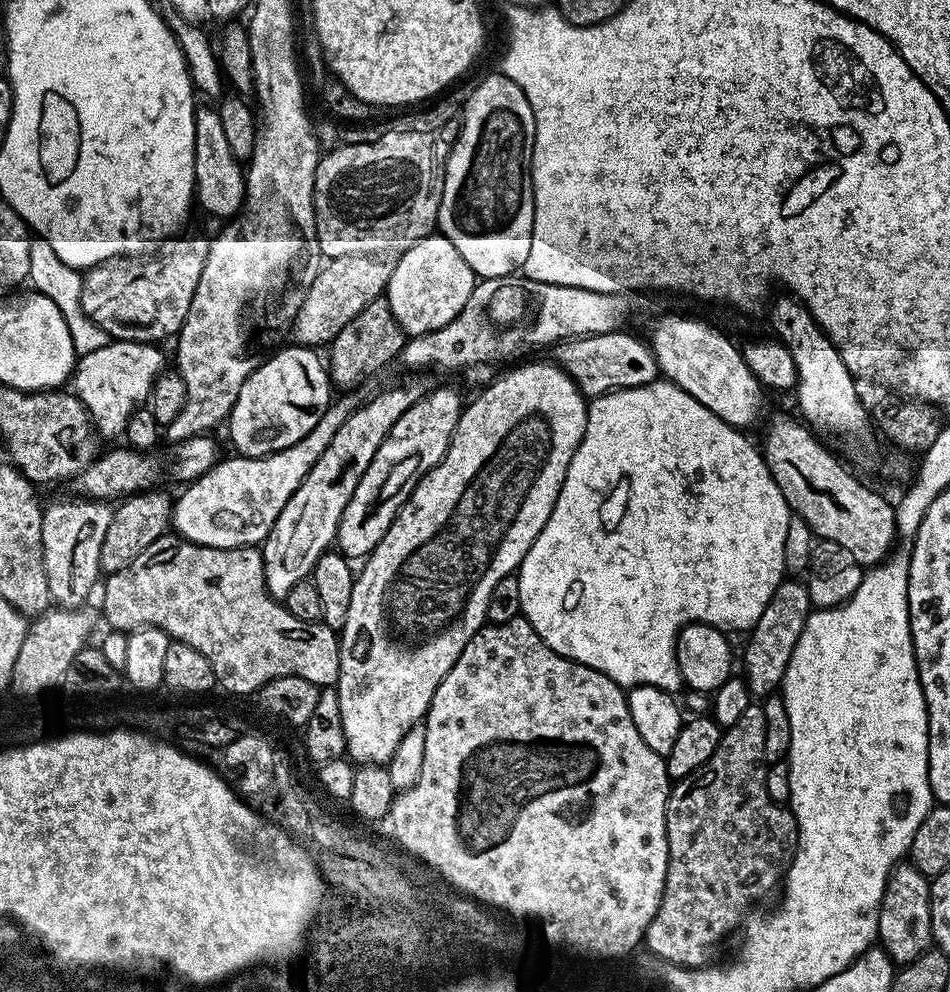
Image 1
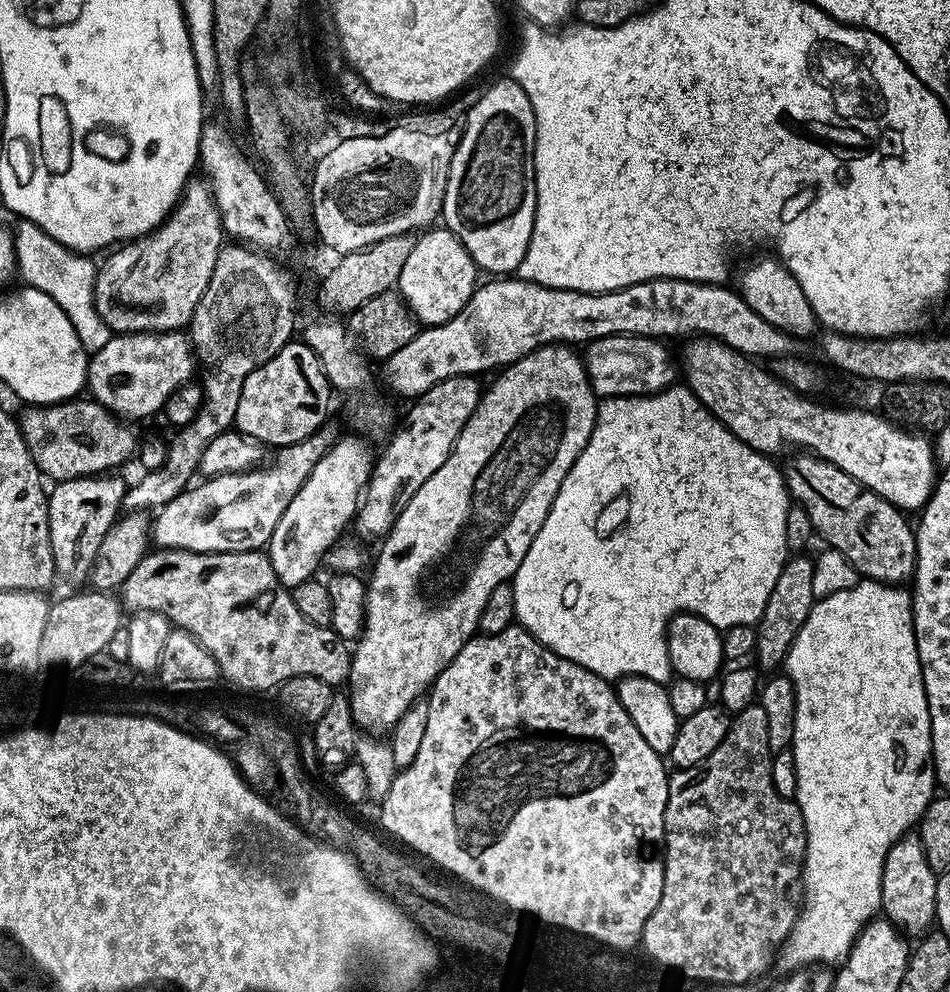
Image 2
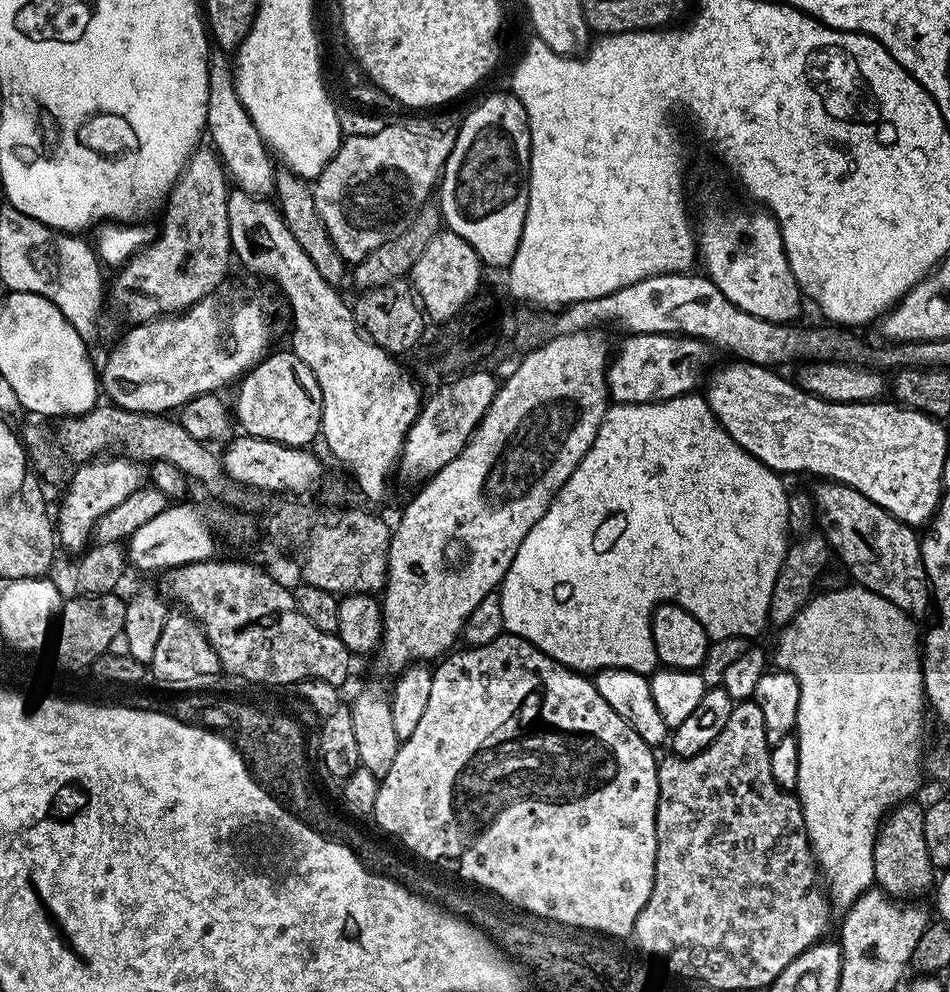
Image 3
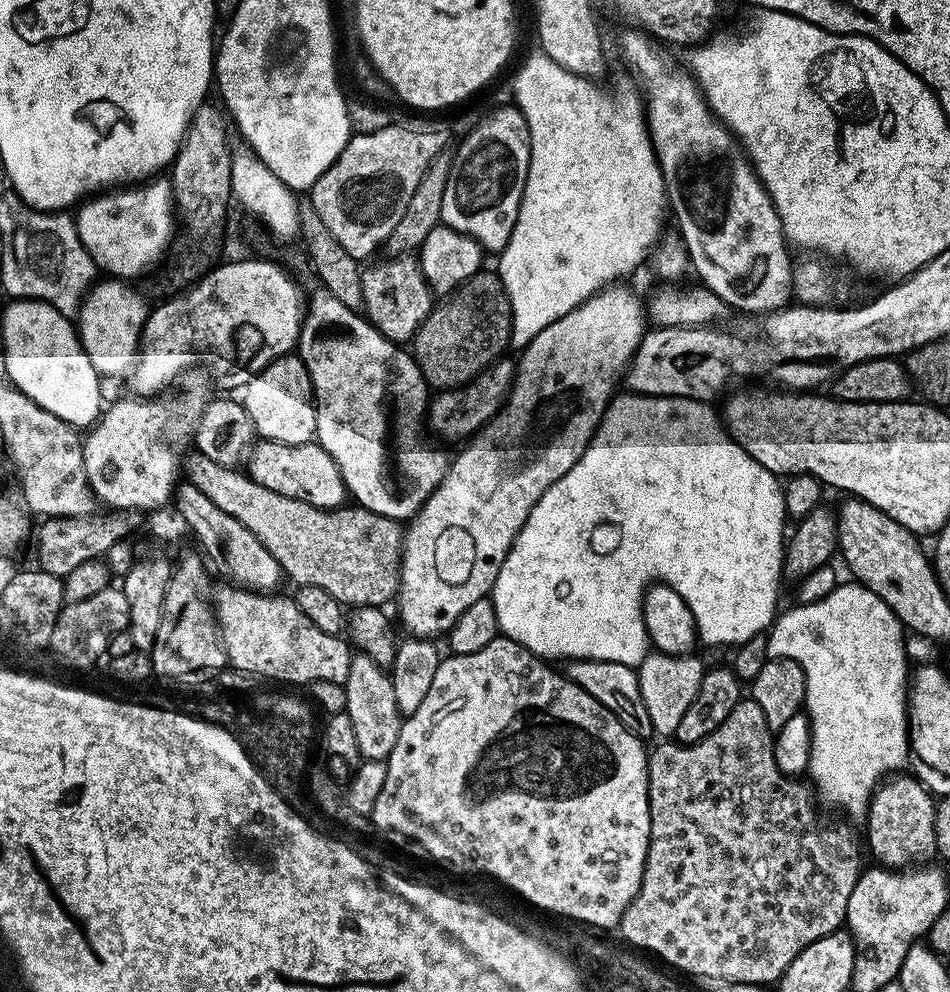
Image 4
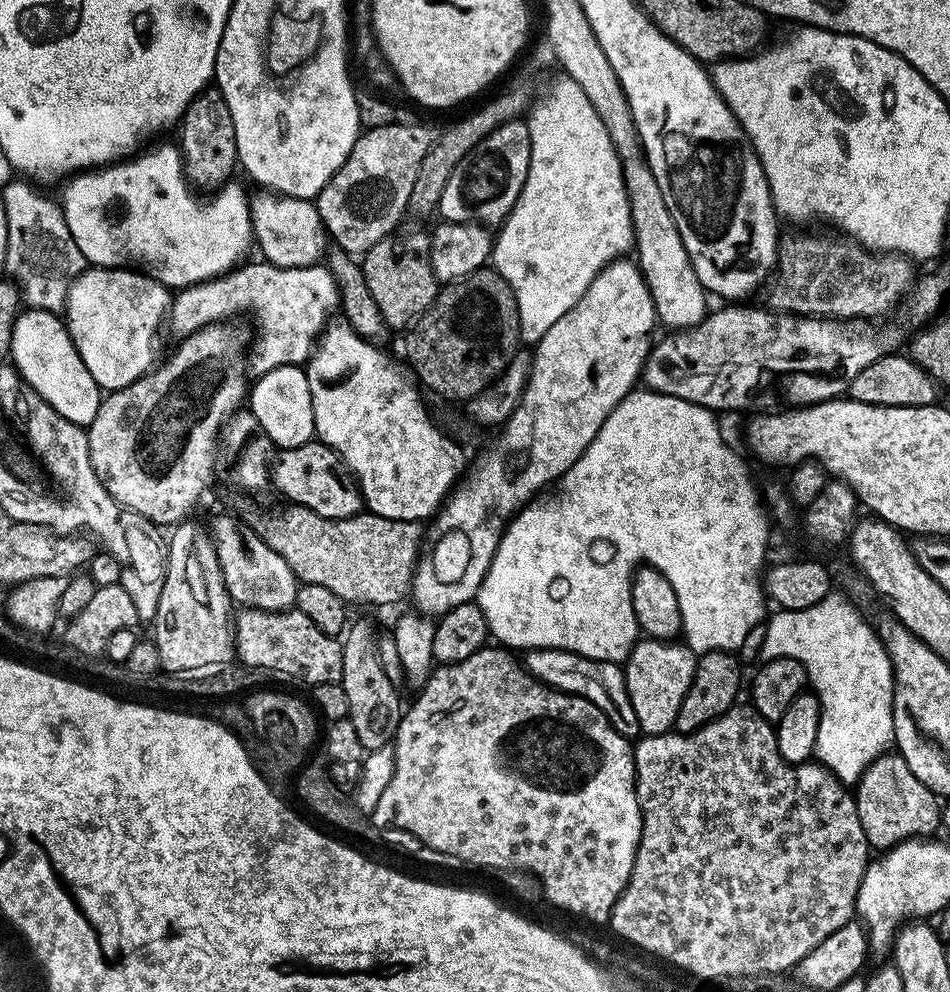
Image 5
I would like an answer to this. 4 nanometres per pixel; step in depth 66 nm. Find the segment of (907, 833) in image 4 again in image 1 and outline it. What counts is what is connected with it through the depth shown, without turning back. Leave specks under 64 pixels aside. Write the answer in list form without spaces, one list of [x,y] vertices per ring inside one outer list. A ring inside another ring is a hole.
[[[911,862],[897,864],[888,876],[876,927],[879,947],[887,952],[893,964],[903,966],[914,962],[933,947],[931,905],[932,885],[929,877],[922,875]]]

